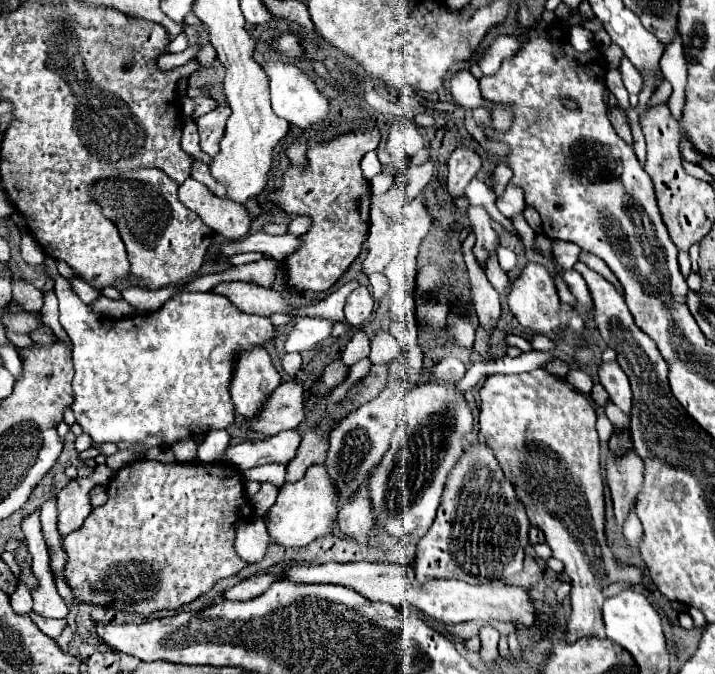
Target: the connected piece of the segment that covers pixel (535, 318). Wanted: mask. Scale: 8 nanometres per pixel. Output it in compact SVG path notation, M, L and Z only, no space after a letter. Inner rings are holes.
M530 262L520 278L512 284L512 292L508 294L508 304L510 304L510 310L512 314L516 316L516 320L532 330L532 332L538 332L538 334L546 334L546 332L558 332L558 326L560 326L560 320L558 320L558 310L560 310L560 300L558 300L558 292L556 292L556 286L554 286L554 280L552 280L552 274L546 266L542 264L534 264Z

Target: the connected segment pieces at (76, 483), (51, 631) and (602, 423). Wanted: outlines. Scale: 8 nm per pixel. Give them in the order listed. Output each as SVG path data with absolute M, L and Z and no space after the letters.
M105 464L97 465L90 477L76 478L76 480L72 480L66 488L60 490L60 494L58 494L58 532L60 532L60 534L74 532L74 528L80 528L80 526L84 524L86 516L88 516L90 510L92 510L88 492L97 485L107 486L113 476L114 472L112 472L112 470Z
M34 611L30 612L29 616L38 628L44 632L44 634L48 634L50 638L56 638L56 636L64 630L64 626L66 626L65 619L45 618L36 614Z
M602 414L602 416L598 416L598 422L596 422L596 430L598 430L598 434L600 434L600 440L602 442L608 442L608 438L612 436L612 430L614 430L614 426L612 426L612 422Z

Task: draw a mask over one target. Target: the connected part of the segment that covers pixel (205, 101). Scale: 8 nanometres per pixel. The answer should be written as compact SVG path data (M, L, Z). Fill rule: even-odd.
M198 96L198 98L194 98L194 116L192 116L192 120L196 122L202 114L208 114L210 110L214 110L216 108L216 102L212 100L212 98L208 98L208 96Z

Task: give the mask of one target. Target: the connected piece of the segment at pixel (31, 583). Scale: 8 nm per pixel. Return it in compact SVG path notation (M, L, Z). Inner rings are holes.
M30 564L20 566L20 578L18 578L18 582L22 582L24 586L28 586L28 590L34 590L38 586L38 578L34 576Z

